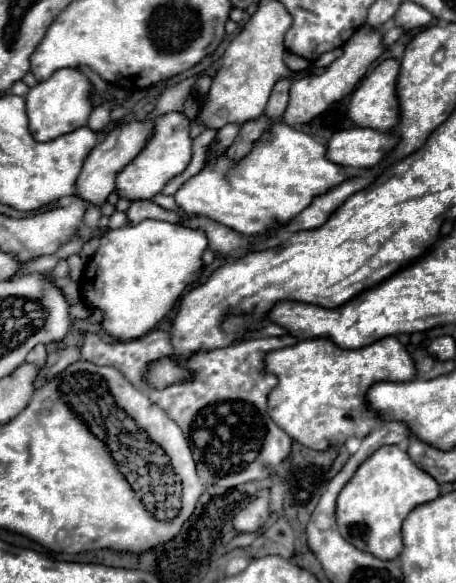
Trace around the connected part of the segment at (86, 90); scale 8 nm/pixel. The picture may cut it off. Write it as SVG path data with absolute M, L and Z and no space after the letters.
M61 68L49 80L33 86L25 96L29 130L33 138L39 142L47 142L61 134L69 134L79 126L87 126L89 114L93 110L91 92L93 92L91 82L77 68Z

